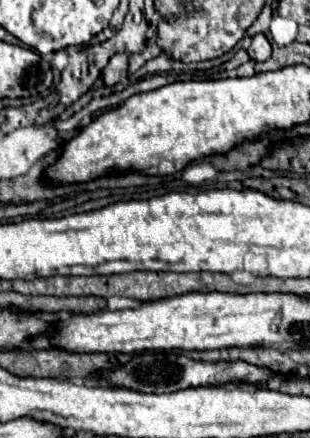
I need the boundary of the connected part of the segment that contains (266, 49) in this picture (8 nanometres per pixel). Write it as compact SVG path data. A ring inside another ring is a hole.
M256 34L256 36L252 38L252 46L248 48L248 56L250 56L252 60L264 62L264 60L270 58L270 54L272 54L272 48L270 48L268 38L266 38L264 34Z

